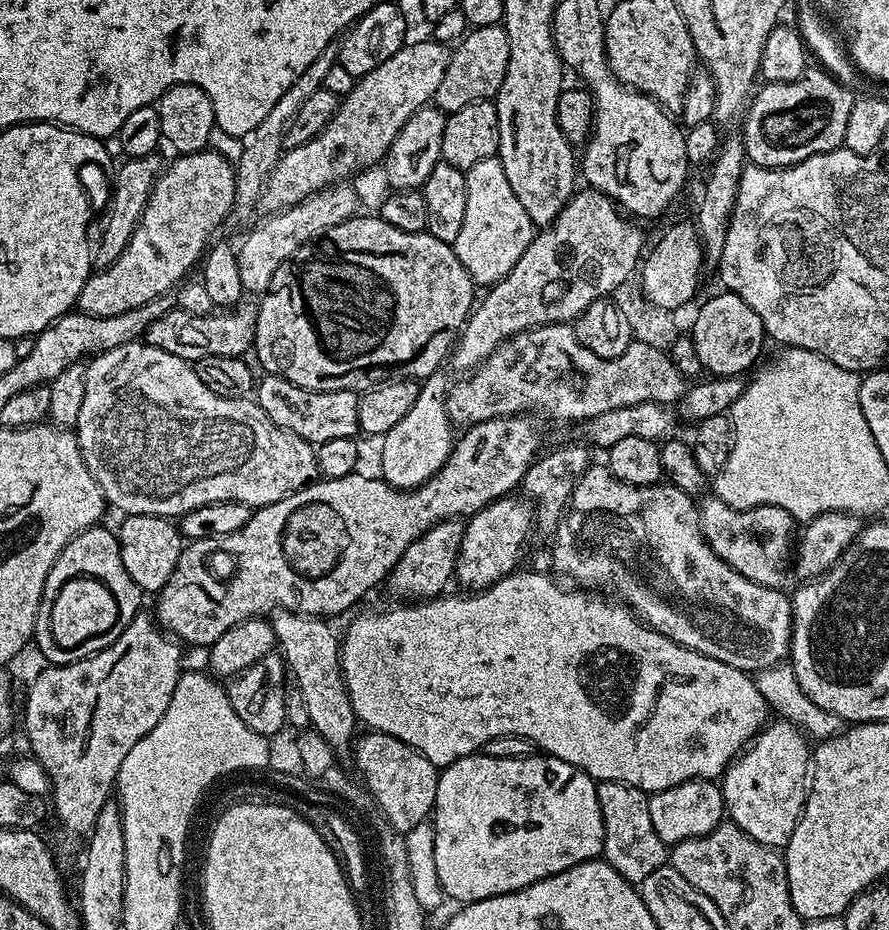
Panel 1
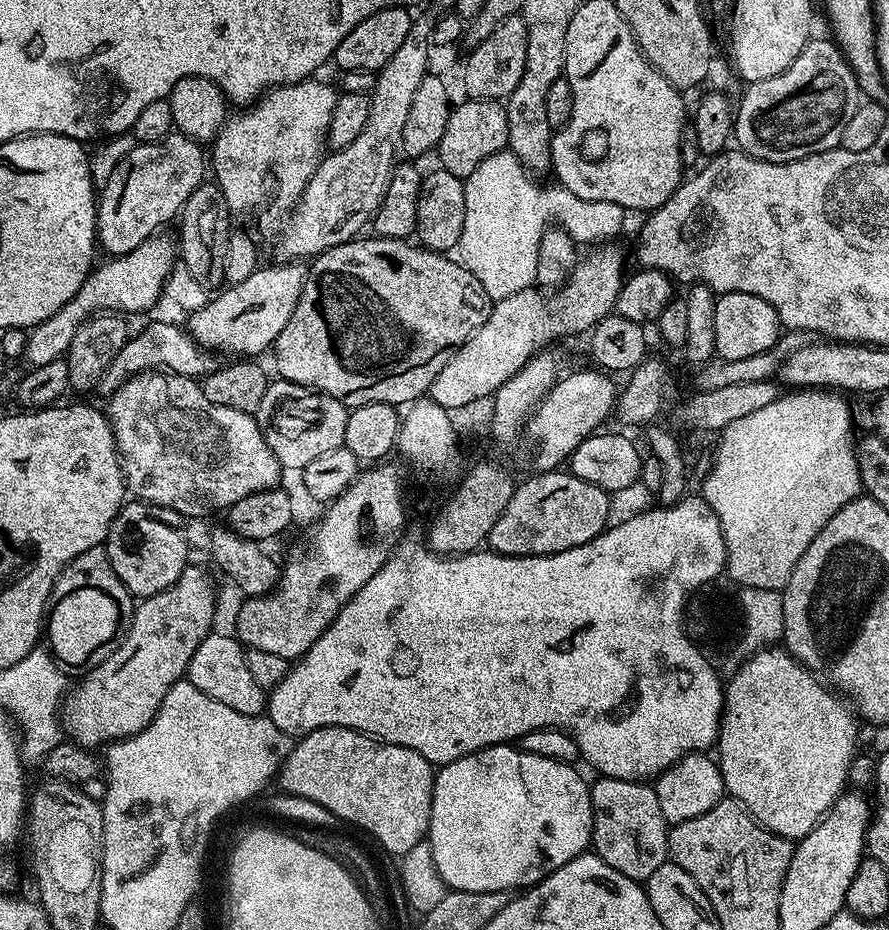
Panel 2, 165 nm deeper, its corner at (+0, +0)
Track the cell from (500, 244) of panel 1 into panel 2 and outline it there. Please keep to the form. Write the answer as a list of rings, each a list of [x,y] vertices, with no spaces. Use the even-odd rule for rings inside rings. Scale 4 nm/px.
[[[510,150],[490,154],[490,158],[486,158],[486,162],[482,162],[482,166],[478,166],[478,170],[474,170],[474,174],[464,180],[466,223],[462,226],[458,260],[470,270],[470,274],[474,274],[478,282],[482,282],[486,294],[493,302],[510,298],[510,294],[518,294],[536,284],[538,246],[542,242],[542,234],[550,226],[559,225],[577,245],[592,246],[597,242],[615,239],[628,224],[629,209],[618,206],[618,202],[594,202],[578,198],[578,194],[570,194],[570,190],[561,188],[559,183],[551,182],[543,188],[536,180],[539,179],[533,178]]]

